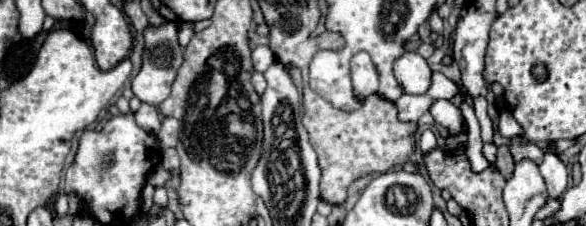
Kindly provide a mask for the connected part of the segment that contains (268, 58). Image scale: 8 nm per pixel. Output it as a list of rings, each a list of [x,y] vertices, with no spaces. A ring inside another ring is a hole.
[[[265,45],[255,47],[253,53],[251,53],[251,57],[253,57],[253,67],[255,67],[257,71],[261,71],[261,73],[275,61],[275,55],[273,55],[271,49],[265,47]]]

